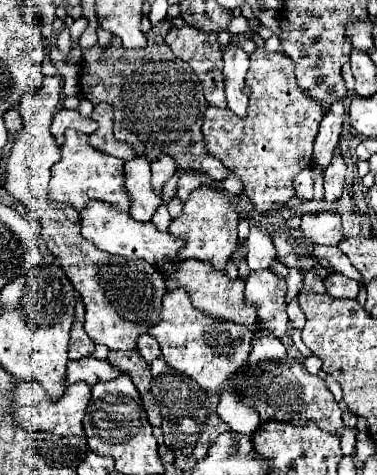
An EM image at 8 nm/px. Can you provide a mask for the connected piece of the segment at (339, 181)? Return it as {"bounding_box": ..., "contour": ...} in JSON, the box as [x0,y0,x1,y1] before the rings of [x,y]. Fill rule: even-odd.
{"bounding_box":[325,154,345,202],"contour":[[[335,154],[331,164],[325,170],[325,200],[337,202],[345,186],[345,160],[341,154]]]}

